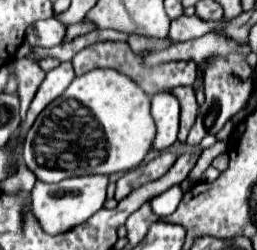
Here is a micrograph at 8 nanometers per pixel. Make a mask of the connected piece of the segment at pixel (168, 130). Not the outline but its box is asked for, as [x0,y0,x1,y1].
[152,93,180,151]

